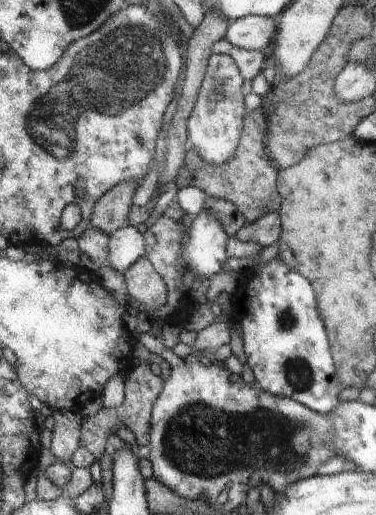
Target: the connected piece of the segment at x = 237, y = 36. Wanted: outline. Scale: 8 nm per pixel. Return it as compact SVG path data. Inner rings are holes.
M245 16L229 22L225 39L239 49L269 51L277 37L277 18Z

